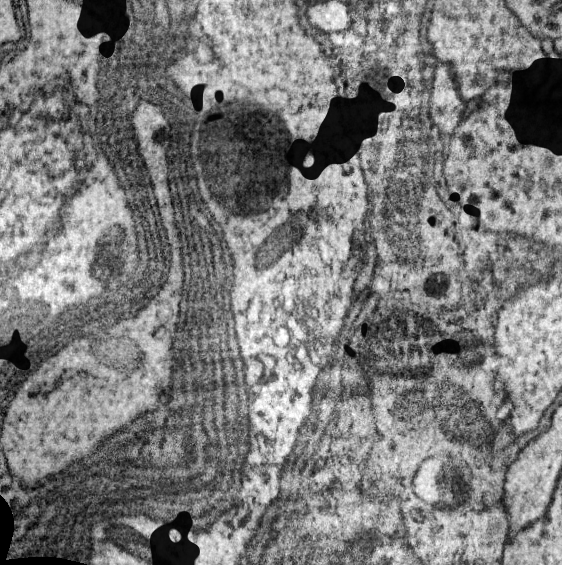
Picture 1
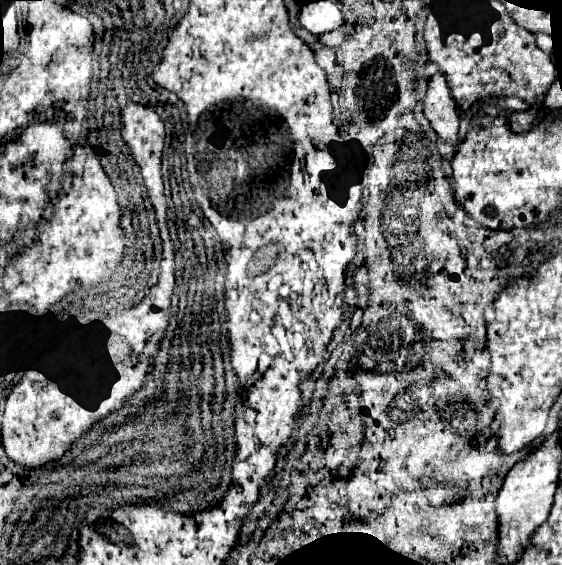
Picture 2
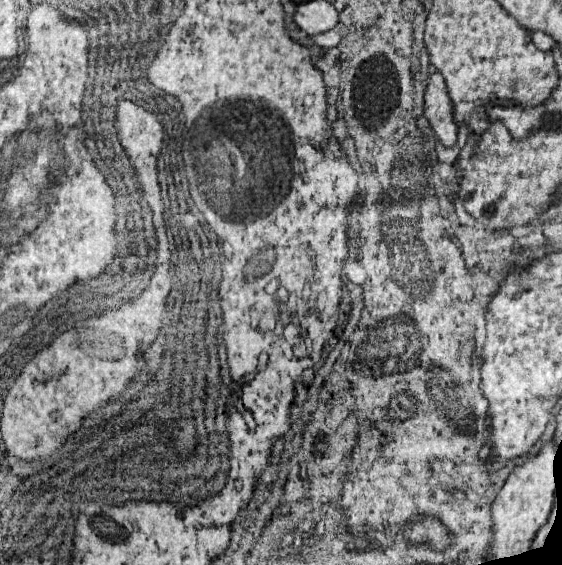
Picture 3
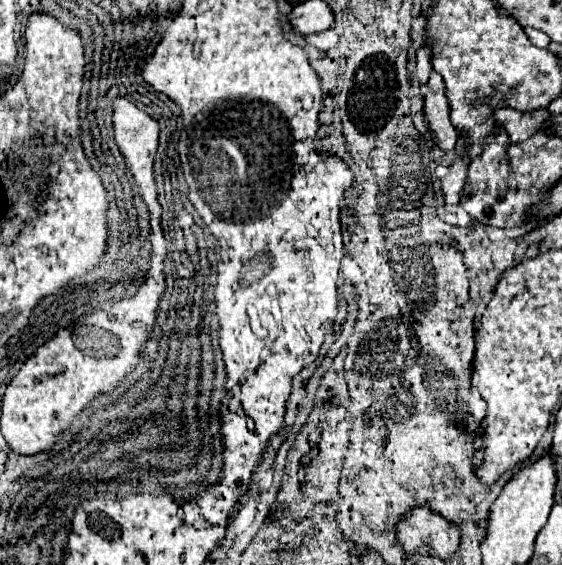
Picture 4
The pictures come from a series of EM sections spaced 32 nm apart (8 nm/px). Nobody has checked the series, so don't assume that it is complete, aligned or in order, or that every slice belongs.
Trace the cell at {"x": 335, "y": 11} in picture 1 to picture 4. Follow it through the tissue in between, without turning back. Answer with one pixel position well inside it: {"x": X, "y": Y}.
{"x": 314, "y": 17}

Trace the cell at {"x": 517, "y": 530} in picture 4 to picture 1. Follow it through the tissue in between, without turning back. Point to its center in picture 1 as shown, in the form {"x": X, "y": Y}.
{"x": 532, "y": 477}

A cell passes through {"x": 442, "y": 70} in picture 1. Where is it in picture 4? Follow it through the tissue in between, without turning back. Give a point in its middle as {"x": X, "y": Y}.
{"x": 437, "y": 106}

